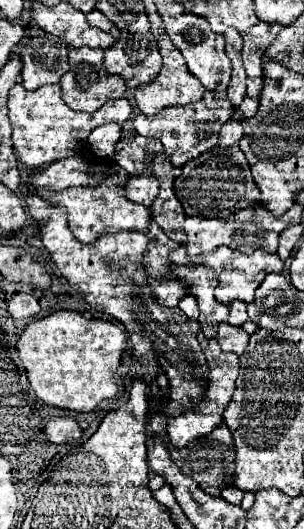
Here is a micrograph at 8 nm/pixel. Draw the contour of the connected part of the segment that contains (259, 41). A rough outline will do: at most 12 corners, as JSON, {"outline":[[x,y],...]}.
{"outline":[[257,23],[243,31],[247,95],[263,89],[261,57],[281,25]]}

